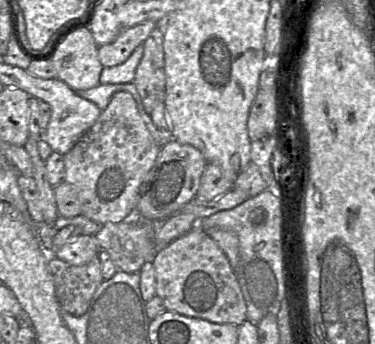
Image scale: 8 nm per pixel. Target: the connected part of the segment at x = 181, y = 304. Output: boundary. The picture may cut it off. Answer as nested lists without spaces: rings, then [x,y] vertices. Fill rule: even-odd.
[[[195,226],[167,244],[158,252],[153,265],[156,295],[162,299],[166,310],[218,324],[228,323],[239,326],[246,320],[246,303],[229,260],[217,243],[201,227]]]

